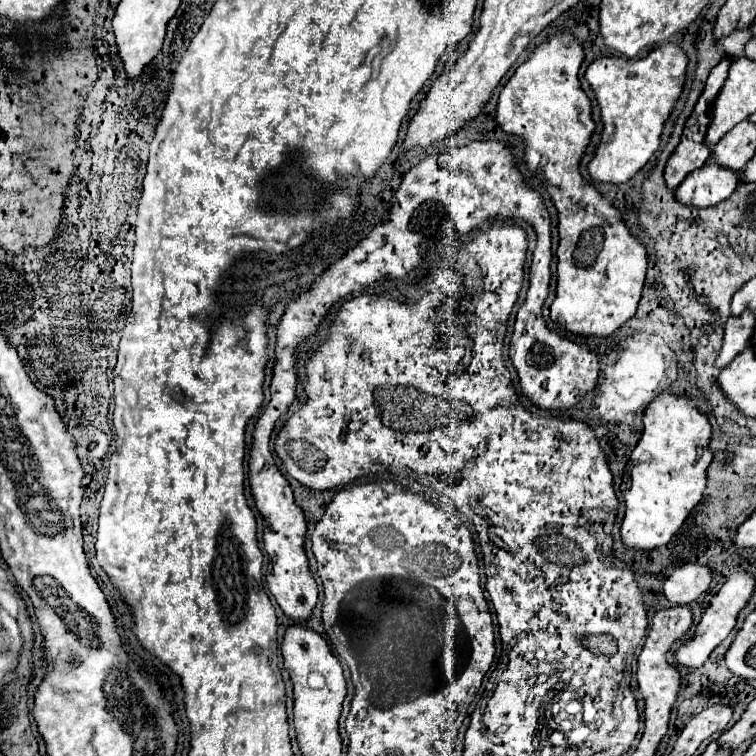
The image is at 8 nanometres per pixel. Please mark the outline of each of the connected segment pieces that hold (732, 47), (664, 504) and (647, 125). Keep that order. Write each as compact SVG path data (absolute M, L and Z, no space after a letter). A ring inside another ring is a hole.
M740 27L740 29L734 29L730 33L730 37L722 39L722 49L724 49L724 55L734 55L734 59L742 57L744 55L744 45L746 41L750 39L750 27Z
M664 391L660 397L648 403L644 409L644 433L630 455L630 469L626 475L624 499L626 499L626 517L622 521L622 541L630 549L656 549L666 545L672 535L682 527L690 511L700 503L702 491L706 487L706 471L712 463L710 451L712 425L704 413L698 411L696 403L688 397L678 397L672 391Z
M664 43L642 59L600 57L590 63L586 79L596 93L604 123L602 143L588 165L588 173L594 181L626 183L648 163L660 145L664 123L684 89L686 67L688 57L674 43Z

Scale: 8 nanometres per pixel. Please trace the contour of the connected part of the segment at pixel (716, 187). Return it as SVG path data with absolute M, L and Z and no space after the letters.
M710 163L696 169L682 181L682 185L676 189L676 199L684 205L712 207L728 199L738 187L738 183L738 171L718 167L718 163Z

